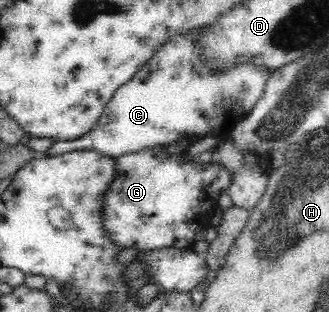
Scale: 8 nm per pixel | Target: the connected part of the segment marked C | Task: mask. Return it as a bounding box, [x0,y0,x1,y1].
[46,24,273,160]

